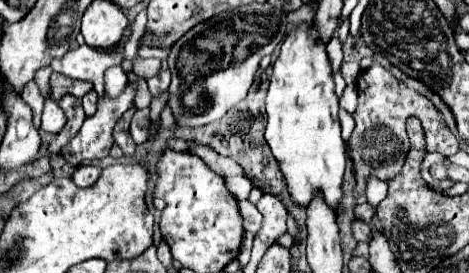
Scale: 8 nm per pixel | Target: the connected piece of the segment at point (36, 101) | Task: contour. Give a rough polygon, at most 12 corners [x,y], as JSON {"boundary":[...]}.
{"boundary":[[38,85],[24,89],[22,99],[32,109],[34,125],[40,127],[42,93]]}

